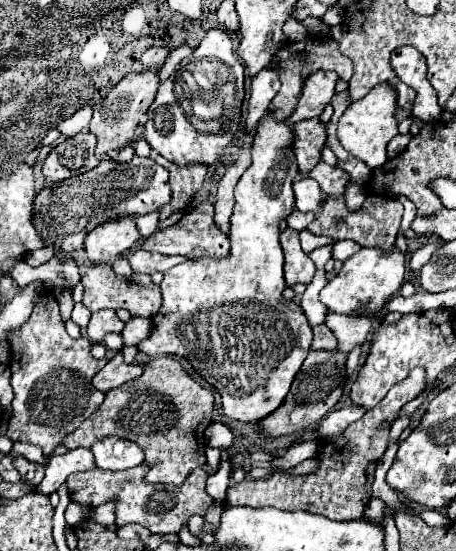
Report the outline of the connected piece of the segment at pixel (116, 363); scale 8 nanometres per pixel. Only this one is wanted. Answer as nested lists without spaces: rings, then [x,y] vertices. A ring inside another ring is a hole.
[[[119,350],[95,376],[93,386],[101,392],[109,392],[111,388],[119,388],[121,384],[139,378],[145,372],[145,366],[129,366],[123,362],[123,350]]]

